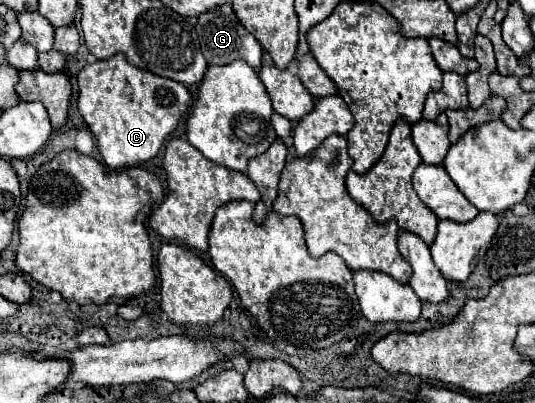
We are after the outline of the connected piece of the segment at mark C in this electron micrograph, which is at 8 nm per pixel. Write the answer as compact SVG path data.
M116 54L108 60L98 60L96 64L84 66L78 72L78 88L80 88L78 110L86 120L88 128L92 130L96 146L110 170L124 170L130 166L138 166L140 162L152 160L160 152L164 140L178 128L182 116L188 114L192 106L192 94L184 84L130 66L124 54Z

